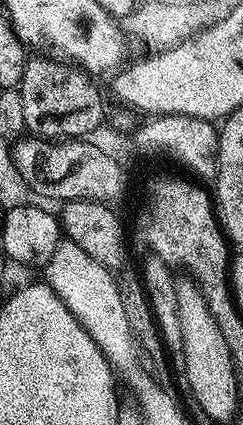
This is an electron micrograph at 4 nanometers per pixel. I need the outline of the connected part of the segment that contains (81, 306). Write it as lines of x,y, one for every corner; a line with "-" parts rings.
66,238
56,246
56,254
52,254
52,262
46,264
44,275
45,283
50,285
64,306
72,310
80,326
84,326
96,346
100,346
111,365
119,366
125,360
135,359
136,341
123,311
119,281
114,280
115,273
111,269
100,266
96,258
88,258
76,242

